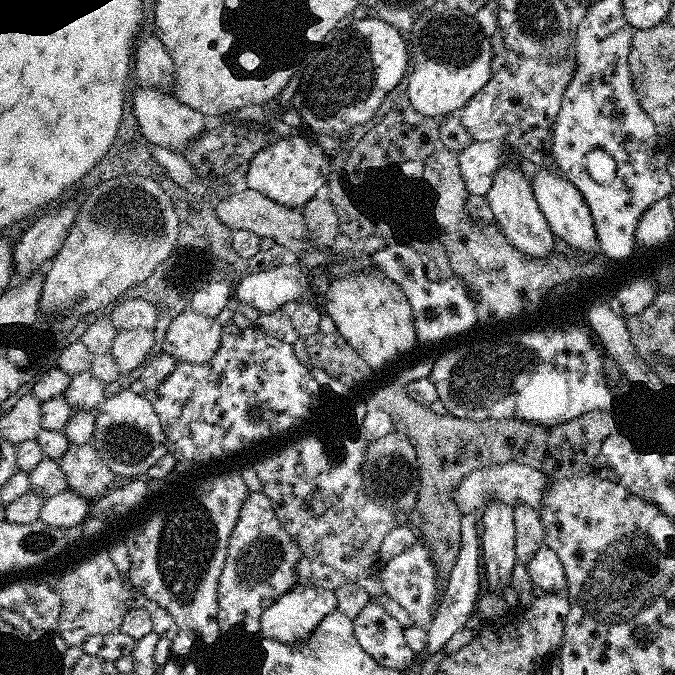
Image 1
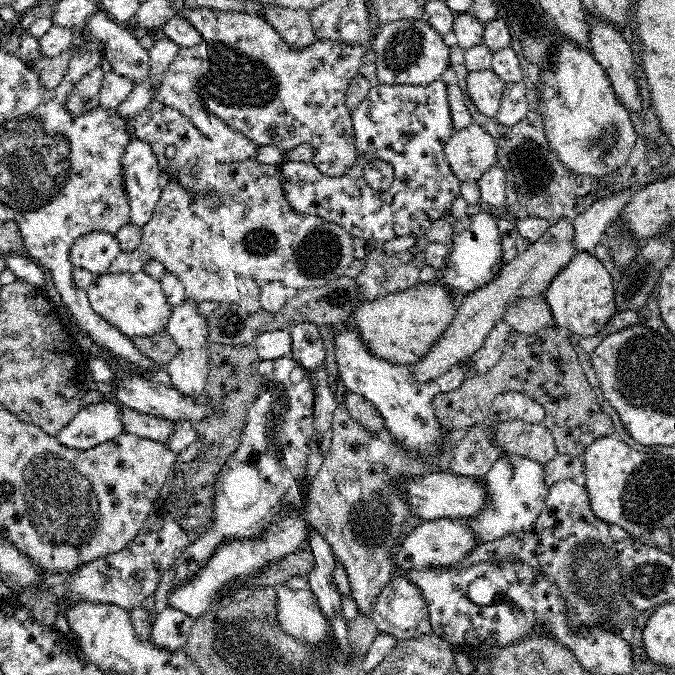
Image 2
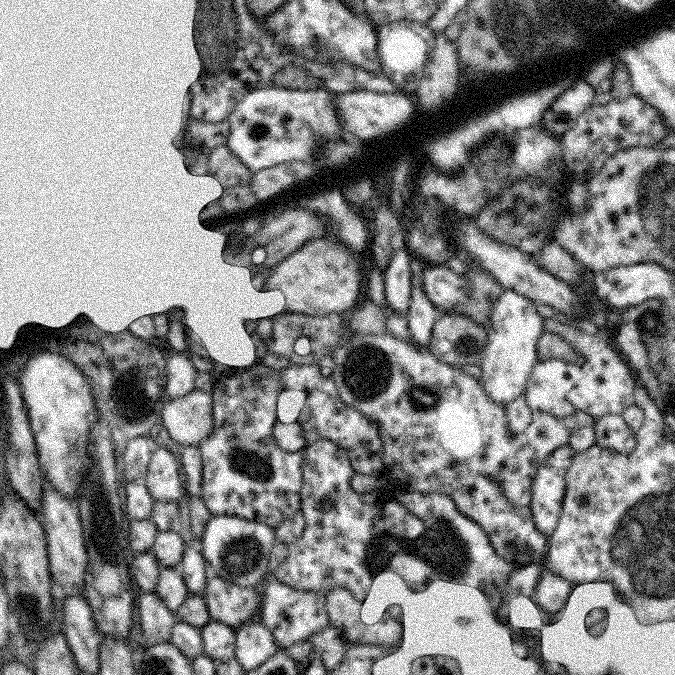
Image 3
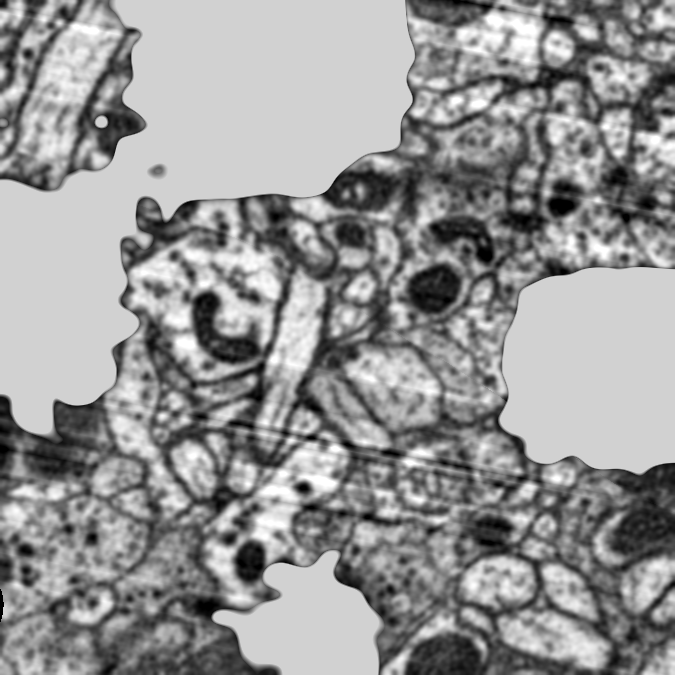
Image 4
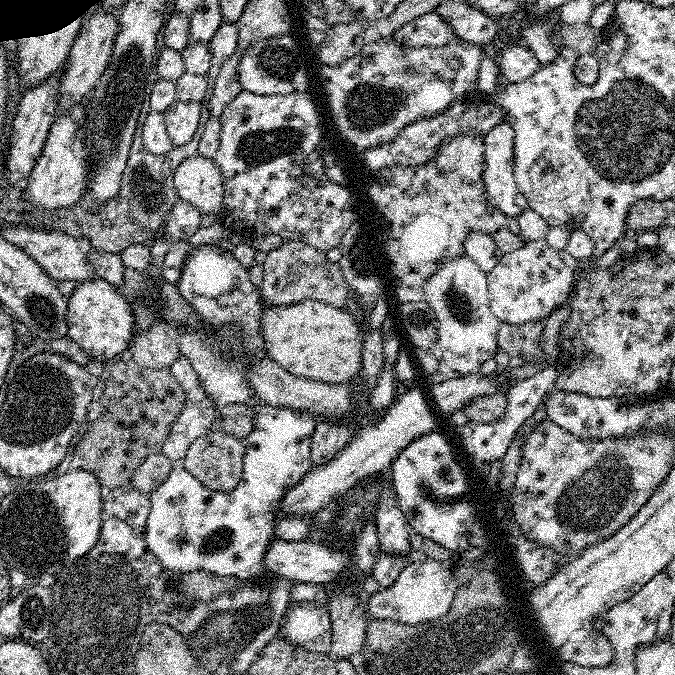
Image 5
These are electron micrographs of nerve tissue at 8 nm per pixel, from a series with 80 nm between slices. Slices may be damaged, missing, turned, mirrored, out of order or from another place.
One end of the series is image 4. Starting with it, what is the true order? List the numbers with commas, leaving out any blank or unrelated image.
4, 5, 3, 2, 1

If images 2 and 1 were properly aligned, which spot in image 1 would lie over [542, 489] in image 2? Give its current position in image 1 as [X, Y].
[484, 142]

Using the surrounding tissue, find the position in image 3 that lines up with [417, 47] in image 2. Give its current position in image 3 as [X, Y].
[225, 553]

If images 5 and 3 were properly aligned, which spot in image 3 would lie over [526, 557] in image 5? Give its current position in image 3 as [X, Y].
[621, 125]

